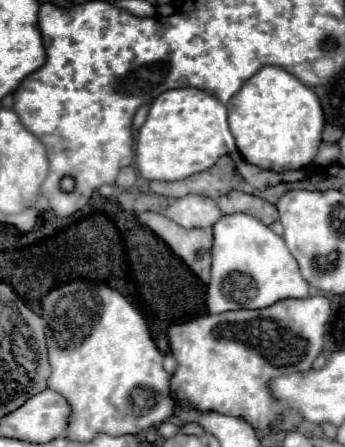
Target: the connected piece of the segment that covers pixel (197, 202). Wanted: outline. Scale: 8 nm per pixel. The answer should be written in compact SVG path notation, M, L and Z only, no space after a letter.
M187 195L181 199L175 199L165 211L165 217L173 219L177 225L185 229L193 227L213 227L217 219L221 219L221 211L217 203L209 197L201 195Z

